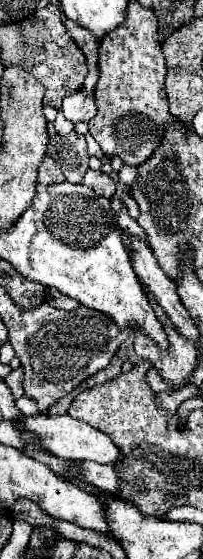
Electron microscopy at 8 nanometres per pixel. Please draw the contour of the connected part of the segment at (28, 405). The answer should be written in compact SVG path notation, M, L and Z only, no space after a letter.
M28 396L18 398L18 400L16 400L16 406L18 406L18 410L20 410L24 416L36 416L36 414L40 414L36 400L32 400L32 398L28 398Z

